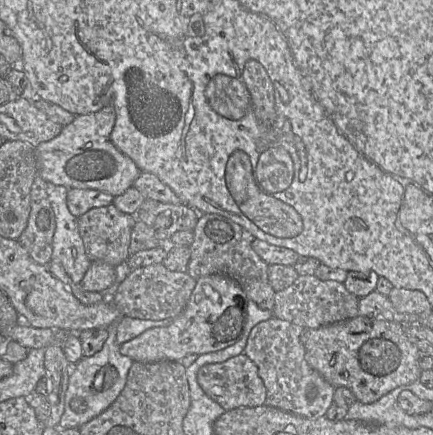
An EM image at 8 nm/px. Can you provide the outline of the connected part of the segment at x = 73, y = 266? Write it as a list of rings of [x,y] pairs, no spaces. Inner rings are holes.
[[[47,182],[46,190],[56,220],[52,239],[52,260],[63,266],[73,284],[79,285],[91,261],[79,234],[78,220],[67,207],[68,189]]]

